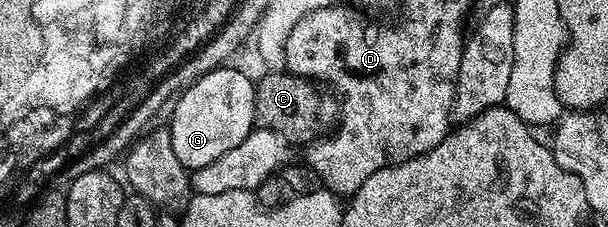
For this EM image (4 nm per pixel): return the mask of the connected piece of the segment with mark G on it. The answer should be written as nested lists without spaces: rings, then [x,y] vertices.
[[[220,65],[211,73],[199,77],[182,93],[182,97],[171,107],[173,116],[167,123],[171,133],[171,149],[186,169],[211,165],[215,157],[235,149],[239,141],[254,131],[255,124],[255,83],[231,65]]]

